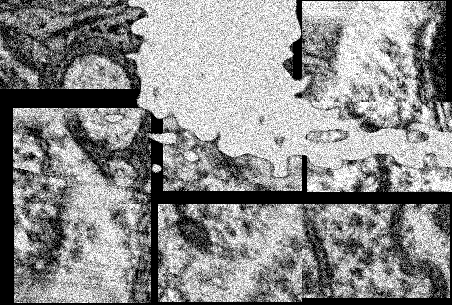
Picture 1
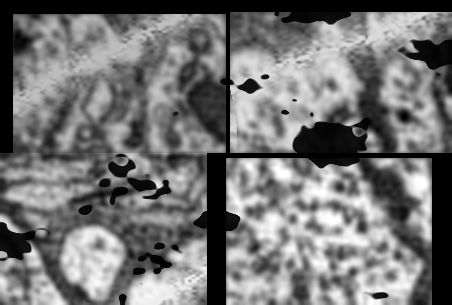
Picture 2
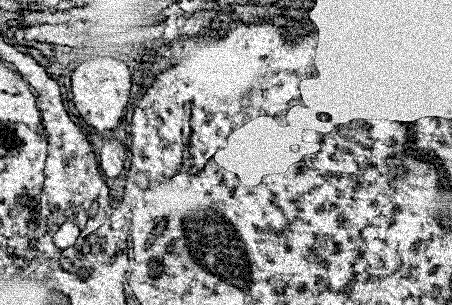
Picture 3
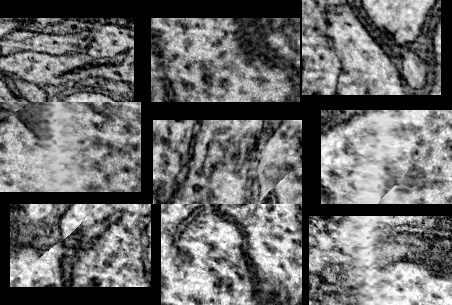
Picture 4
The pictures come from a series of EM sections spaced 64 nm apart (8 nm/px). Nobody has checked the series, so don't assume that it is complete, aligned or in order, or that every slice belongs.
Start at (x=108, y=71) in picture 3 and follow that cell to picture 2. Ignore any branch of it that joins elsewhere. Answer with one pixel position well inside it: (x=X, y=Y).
(x=92, y=256)

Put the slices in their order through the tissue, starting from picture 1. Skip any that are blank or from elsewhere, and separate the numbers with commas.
1, 4, 2, 3

